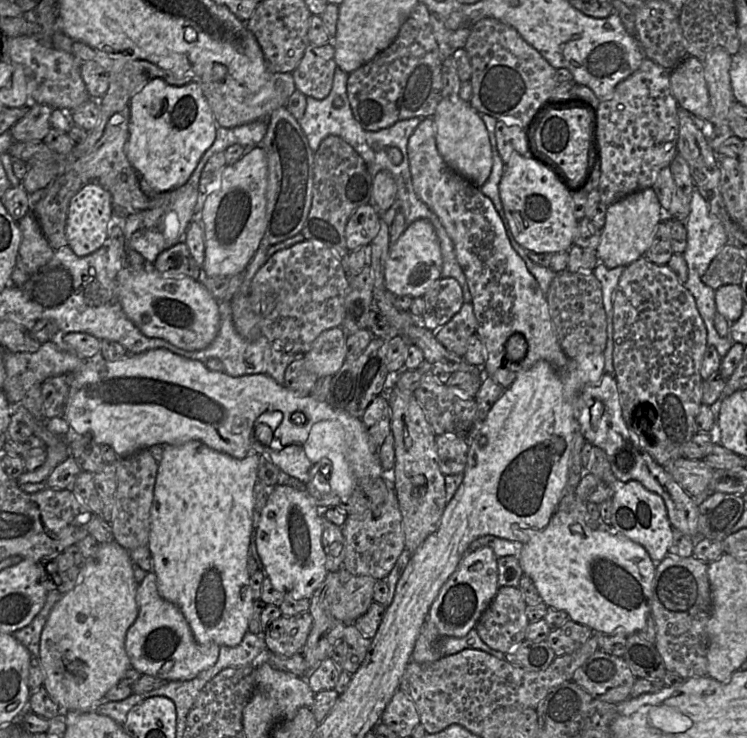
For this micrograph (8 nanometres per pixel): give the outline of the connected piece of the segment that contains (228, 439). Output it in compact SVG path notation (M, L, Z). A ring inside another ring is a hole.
M157 348L157 349L151 349L148 350L146 352L140 353L140 354L135 354L135 355L131 355L131 354L126 354L123 358L121 358L120 360L117 361L107 361L105 359L103 359L100 354L95 355L94 357L90 358L90 359L85 359L84 363L81 365L81 367L74 372L73 374L62 374L62 375L71 375L71 382L70 382L70 390L69 390L69 397L68 397L68 402L66 405L66 410L64 413L64 419L66 419L66 421L68 422L69 426L71 427L71 429L73 429L77 434L80 435L84 435L84 434L89 434L91 435L91 437L93 438L93 440L98 444L98 445L109 445L110 447L112 447L114 449L114 451L116 452L116 454L119 456L119 458L124 458L124 457L128 457L133 455L134 453L136 453L137 451L141 450L141 449L148 449L149 447L155 445L155 444L168 444L168 445L182 445L185 444L187 442L190 441L200 441L203 444L205 444L206 446L228 454L234 458L237 459L244 459L247 457L248 453L250 450L254 450L255 453L257 455L264 455L270 458L270 460L273 462L273 464L275 464L280 471L290 477L296 478L299 481L301 481L304 484L310 483L312 482L313 485L315 486L315 488L322 494L329 494L332 493L339 496L339 497L348 497L352 494L352 492L359 486L363 486L364 484L367 484L368 482L372 482L377 478L380 478L383 476L384 471L383 468L381 466L379 457L378 457L378 449L379 448L374 448L374 446L371 444L371 442L369 441L369 437L366 431L366 428L363 424L363 422L361 421L361 419L359 418L355 418L353 416L351 416L350 414L348 414L346 411L344 410L340 410L340 409L336 409L334 407L332 407L328 402L326 401L319 401L317 399L315 399L313 396L311 395L307 395L307 396L300 396L297 393L295 393L294 391L288 389L287 387L285 387L284 385L280 385L278 383L275 382L275 380L266 374L249 374L249 375L243 375L243 376L239 376L239 377L232 377L229 376L228 374L226 374L225 372L214 372L214 371L210 371L208 368L206 368L205 364L201 361L198 360L192 360L192 359L188 359L182 356L179 356L177 354L174 354L166 349L163 348ZM295 412L300 412L305 416L305 422L303 423L298 423L295 420L293 420L293 416L292 414ZM331 463L331 470L330 470L330 475L329 475L329 483L327 482L327 479L325 477L323 477L321 475L321 473L319 473L319 470L321 468L321 466L323 466L324 464L329 464Z

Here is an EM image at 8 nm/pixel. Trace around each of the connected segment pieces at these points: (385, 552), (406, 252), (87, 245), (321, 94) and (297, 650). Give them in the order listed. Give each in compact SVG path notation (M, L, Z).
M394 487L388 489L380 517L374 517L371 510L347 515L342 533L345 538L343 569L350 576L371 576L377 581L385 580L405 549L402 515Z
M417 219L389 246L385 262L385 288L396 296L421 297L441 277L441 270L442 252L435 228L428 219Z
M88 182L71 198L68 207L65 235L67 245L79 257L92 254L108 238L109 220L113 214L112 197L108 190L96 182Z
M330 42L318 47L309 44L292 72L296 89L306 97L322 100L331 91L336 70L335 49Z
M309 611L293 617L281 615L263 633L267 651L286 657L302 654L312 622Z

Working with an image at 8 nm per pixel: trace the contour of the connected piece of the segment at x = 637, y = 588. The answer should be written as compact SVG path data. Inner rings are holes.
M586 471L575 490L575 501L571 505L570 509L568 511L557 509L547 527L541 531L534 532L534 534L529 538L529 541L521 546L518 558L523 573L532 579L542 601L548 606L548 608L566 612L569 619L589 627L595 632L595 634L624 634L629 636L642 630L646 625L647 616L651 614L652 582L655 576L656 566L649 553L642 545L628 539L621 533L613 535L607 531L599 529L593 530L587 526L585 523L585 515L587 513L586 504L588 502L588 496L594 491L600 482L601 480L596 476Z

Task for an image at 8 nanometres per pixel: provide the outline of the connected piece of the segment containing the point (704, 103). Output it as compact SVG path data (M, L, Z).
M686 56L670 70L670 86L679 108L704 120L712 120L708 87L704 76L703 62Z

